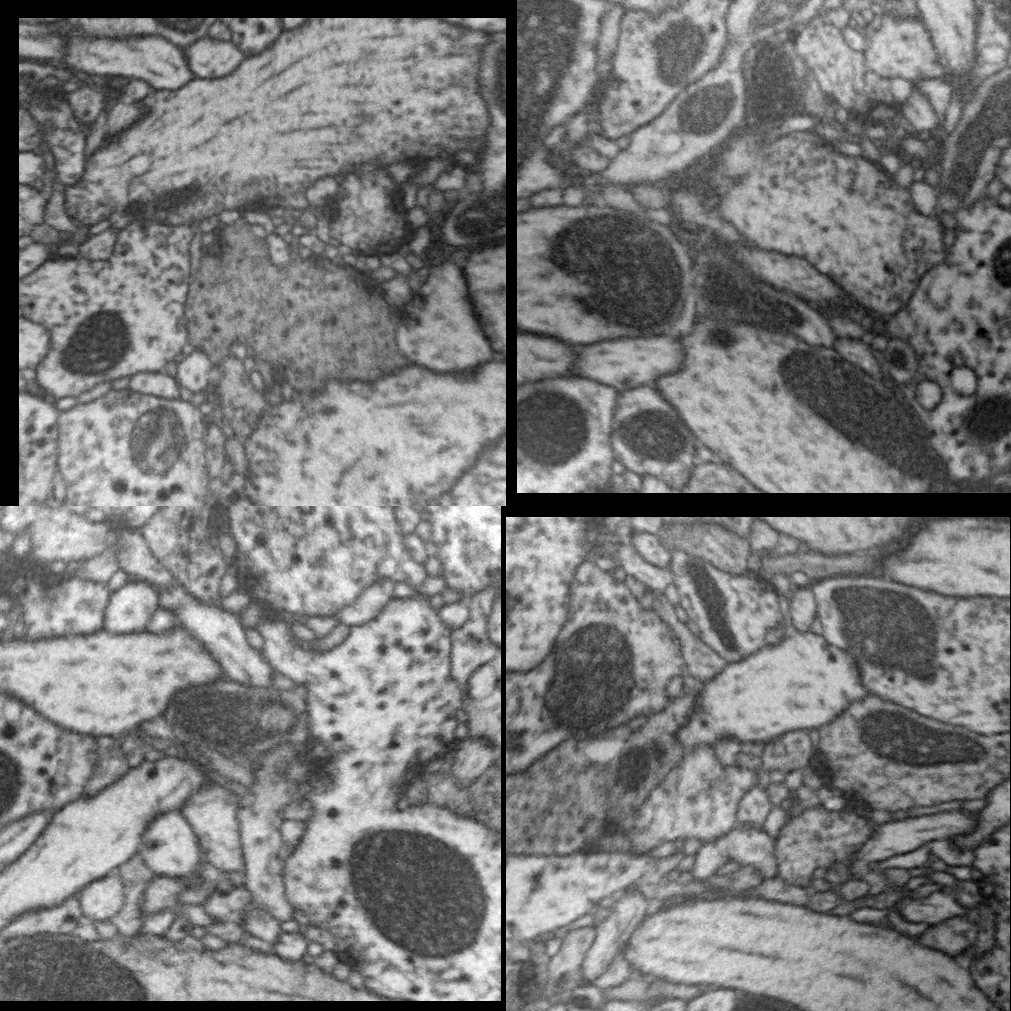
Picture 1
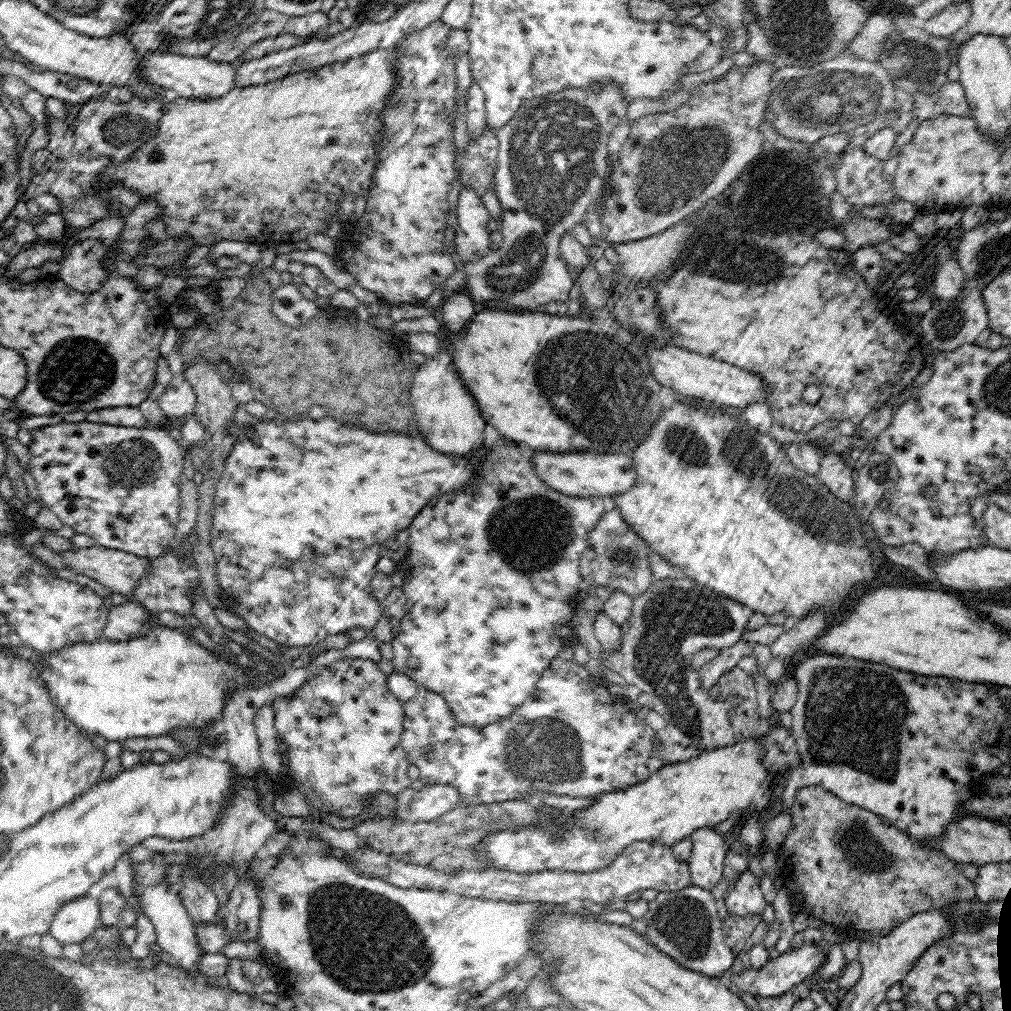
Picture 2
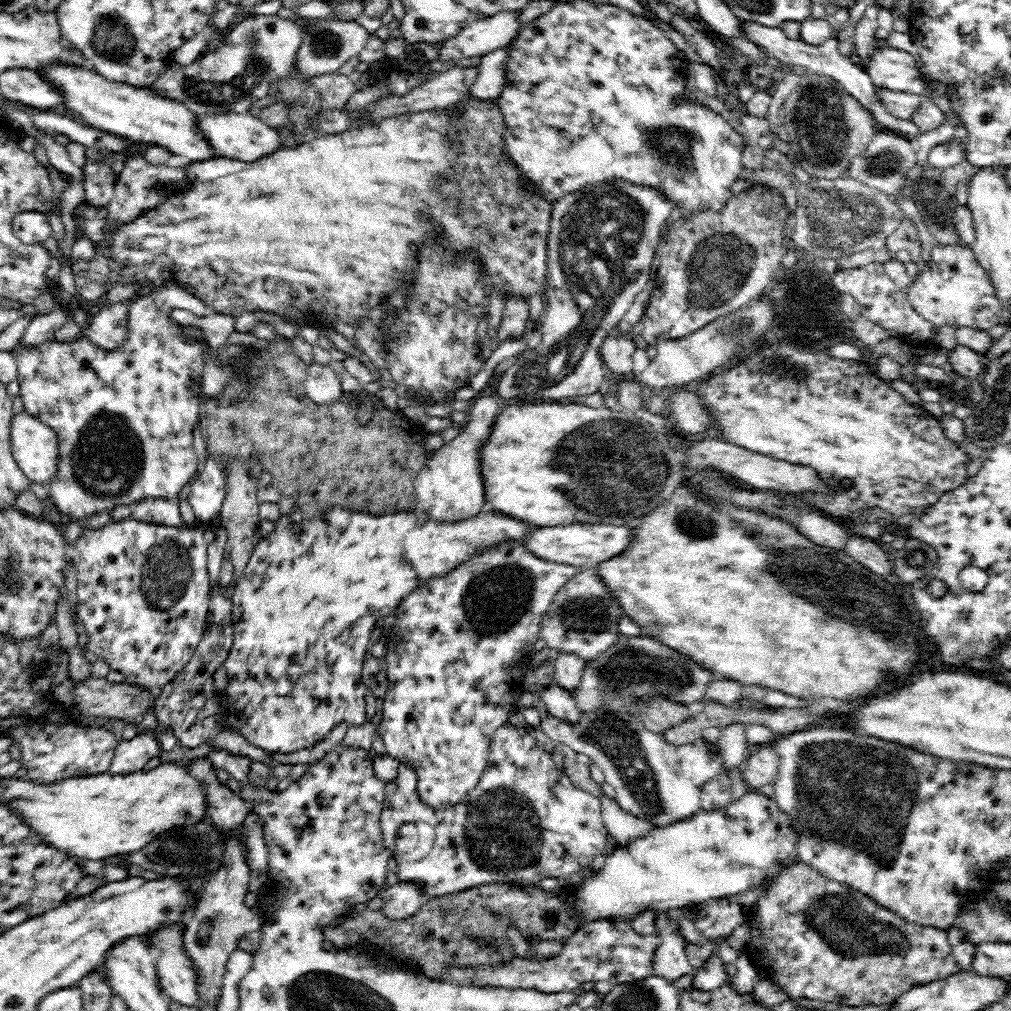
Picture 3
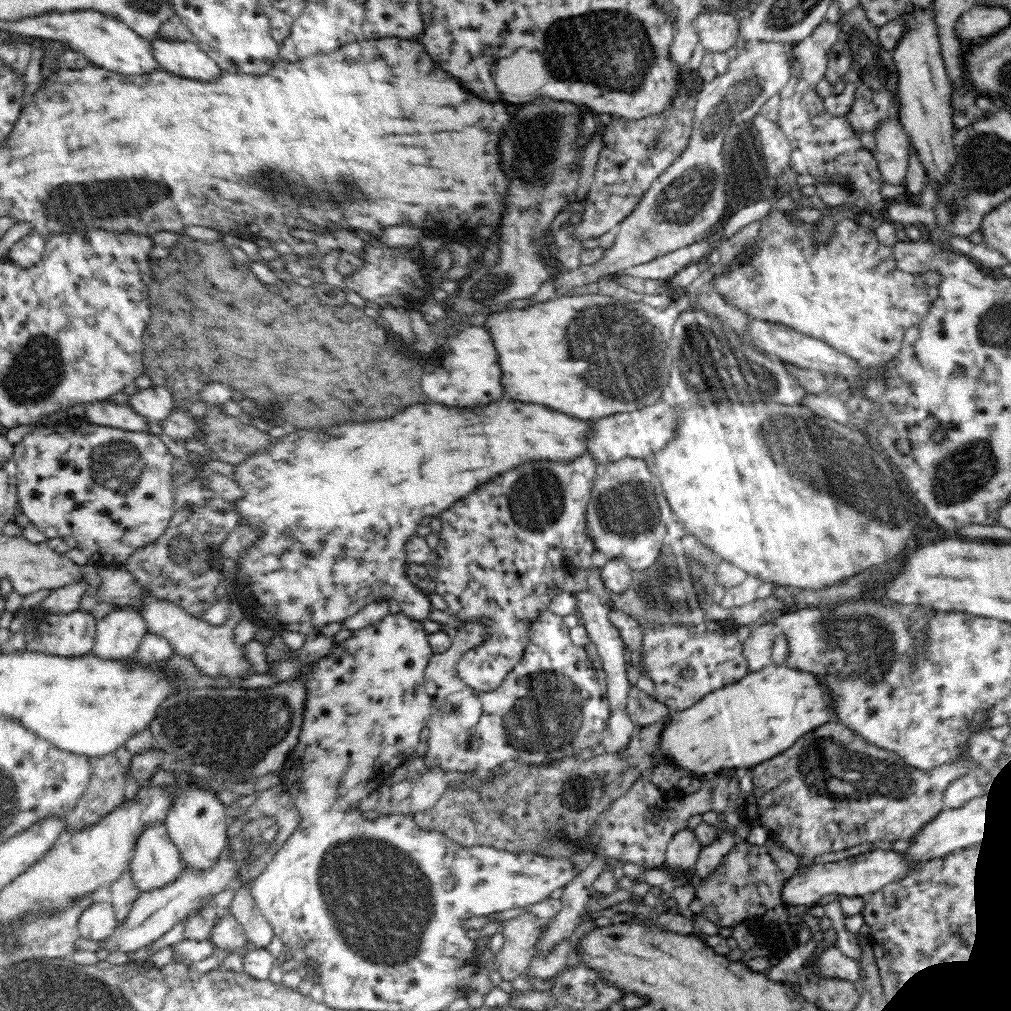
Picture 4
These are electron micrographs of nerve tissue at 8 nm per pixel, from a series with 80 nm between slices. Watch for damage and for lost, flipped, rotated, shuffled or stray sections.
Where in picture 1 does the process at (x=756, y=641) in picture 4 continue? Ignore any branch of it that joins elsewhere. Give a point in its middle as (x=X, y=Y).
(x=804, y=607)

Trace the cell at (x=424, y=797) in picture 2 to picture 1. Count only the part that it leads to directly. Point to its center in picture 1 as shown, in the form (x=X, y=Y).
(x=475, y=758)

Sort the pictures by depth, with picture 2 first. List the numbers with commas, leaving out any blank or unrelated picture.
2, 3, 1, 4

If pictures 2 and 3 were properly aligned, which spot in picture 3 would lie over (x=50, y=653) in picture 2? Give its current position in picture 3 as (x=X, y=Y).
(x=51, y=789)

